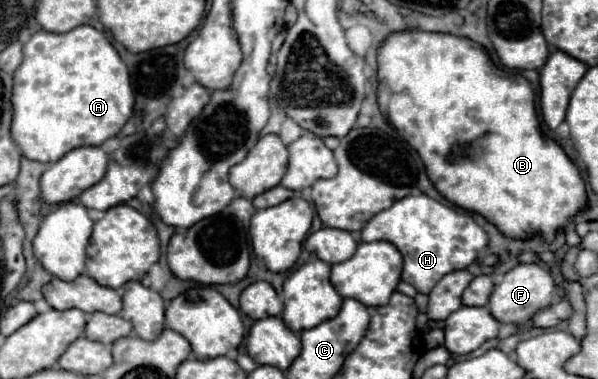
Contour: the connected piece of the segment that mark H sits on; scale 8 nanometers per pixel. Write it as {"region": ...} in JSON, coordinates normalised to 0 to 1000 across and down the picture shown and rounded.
{"region":[[[711,512],[664,528],[654,549],[624,570],[604,617],[607,639],[647,633],[661,644],[674,675],[674,739],[704,776],[717,776],[744,723],[781,707],[814,649],[814,617],[784,565],[768,565]]]}

